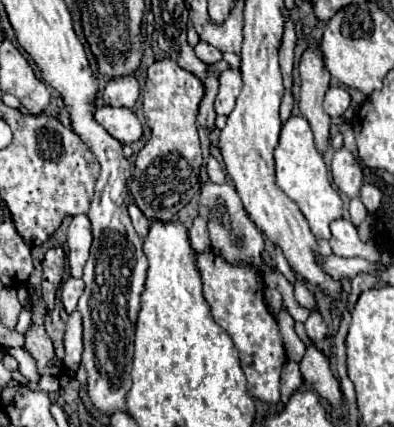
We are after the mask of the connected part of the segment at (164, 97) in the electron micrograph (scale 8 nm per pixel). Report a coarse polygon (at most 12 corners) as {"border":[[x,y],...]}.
{"border":[[147,70],[131,196],[171,222],[199,192],[203,82]]}

